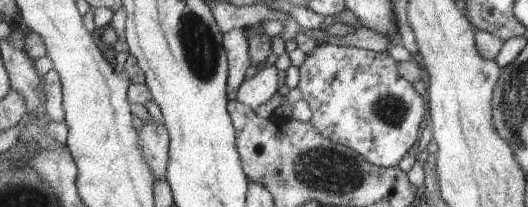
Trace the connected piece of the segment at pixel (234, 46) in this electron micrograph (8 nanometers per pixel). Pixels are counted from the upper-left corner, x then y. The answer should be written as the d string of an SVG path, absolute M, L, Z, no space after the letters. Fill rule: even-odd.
M234 28L224 34L224 46L225 50L228 50L228 91L238 91L247 81L245 72L249 66L252 66L248 38L242 28Z

